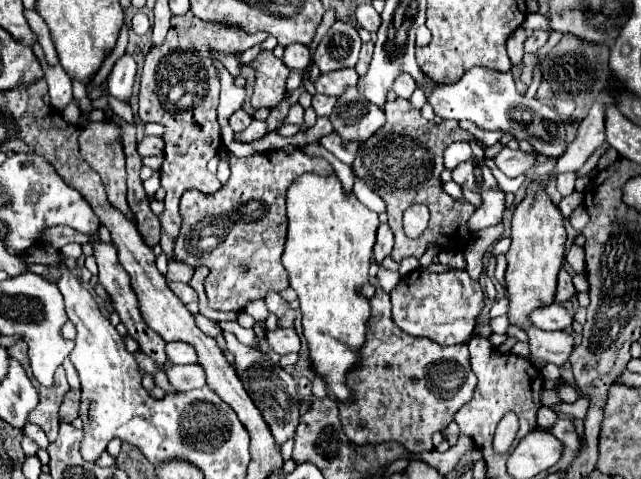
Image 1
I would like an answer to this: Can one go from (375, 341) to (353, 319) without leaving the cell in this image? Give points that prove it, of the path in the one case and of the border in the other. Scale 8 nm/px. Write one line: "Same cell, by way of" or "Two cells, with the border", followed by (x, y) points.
Two cells, with the border (353, 391), (349, 387), (347, 375), (359, 367), (361, 362), (361, 349), (365, 344), (367, 323), (369, 315), (371, 315), (369, 299)

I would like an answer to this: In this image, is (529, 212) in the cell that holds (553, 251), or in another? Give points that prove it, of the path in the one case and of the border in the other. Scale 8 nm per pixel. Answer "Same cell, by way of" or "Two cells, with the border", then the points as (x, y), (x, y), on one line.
Same cell, by way of (540, 234)

